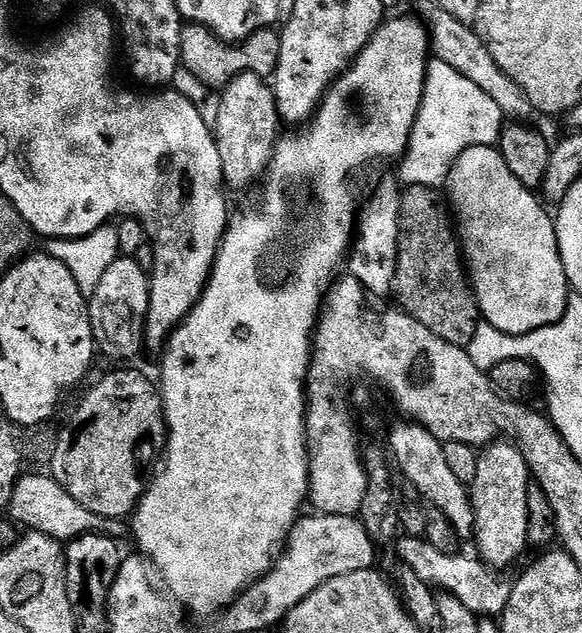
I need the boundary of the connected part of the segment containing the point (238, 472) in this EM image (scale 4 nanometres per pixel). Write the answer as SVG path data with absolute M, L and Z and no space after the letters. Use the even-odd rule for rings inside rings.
M395 17L392 21L387 19L380 24L371 37L371 42L359 52L350 67L328 89L309 124L292 132L295 133L292 137L280 136L276 140L275 150L271 152L271 159L267 163L259 202L256 205L245 206L240 213L230 214L227 232L224 233L223 241L219 244L219 253L215 257L215 265L211 268L211 277L207 280L207 286L203 288L203 294L192 307L190 315L167 338L166 346L161 353L163 356L161 396L167 454L163 457L163 470L160 471L159 477L153 478L144 488L143 498L139 500L138 507L131 514L129 524L131 524L131 533L135 536L135 545L139 548L136 550L150 560L158 576L163 576L168 589L166 592L176 602L179 600L191 613L200 613L203 617L209 616L210 613L213 613L212 615L223 613L246 587L271 570L273 558L284 548L291 529L301 517L299 508L305 505L309 497L307 476L311 466L307 440L307 371L311 367L313 334L323 299L336 280L340 272L338 269L342 265L344 268L345 258L353 244L353 234L357 229L357 205L355 209L355 189L351 186L351 180L362 169L367 169L378 161L398 162L406 152L410 143L411 129L422 105L428 62L428 28L422 20Z

